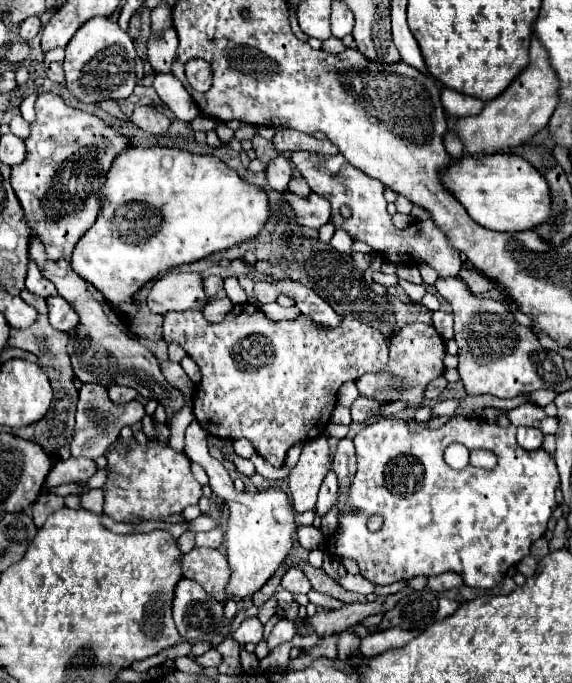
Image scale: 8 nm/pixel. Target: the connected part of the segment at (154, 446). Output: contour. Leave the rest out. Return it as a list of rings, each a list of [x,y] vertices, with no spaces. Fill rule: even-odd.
[[[118,438],[108,446],[106,458],[108,480],[102,486],[104,514],[116,522],[166,520],[172,514],[180,514],[186,506],[198,504],[202,496],[202,486],[192,476],[188,456],[172,450],[164,442],[150,440],[148,444],[138,444],[132,440],[130,444],[124,444],[122,438]]]

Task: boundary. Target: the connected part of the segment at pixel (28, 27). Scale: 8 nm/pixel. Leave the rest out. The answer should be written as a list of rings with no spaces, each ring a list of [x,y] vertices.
[[[32,16],[32,18],[26,18],[26,20],[18,26],[18,34],[20,34],[20,38],[24,38],[24,40],[32,40],[32,38],[40,32],[40,28],[42,28],[40,18],[38,18],[38,16]]]

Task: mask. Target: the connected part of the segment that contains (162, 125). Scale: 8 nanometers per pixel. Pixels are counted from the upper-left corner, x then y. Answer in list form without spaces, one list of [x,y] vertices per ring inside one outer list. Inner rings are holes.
[[[138,106],[132,114],[132,122],[142,128],[144,132],[148,134],[154,134],[154,136],[162,136],[168,132],[168,126],[170,126],[170,120],[156,108],[152,106]]]

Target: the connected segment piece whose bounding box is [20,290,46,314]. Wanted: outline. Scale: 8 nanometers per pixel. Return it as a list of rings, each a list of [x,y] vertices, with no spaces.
[[[22,290],[20,298],[22,298],[24,302],[28,302],[30,306],[34,306],[34,308],[38,310],[38,314],[46,314],[46,300],[44,300],[44,298],[36,298],[36,296],[30,294],[28,290]]]

